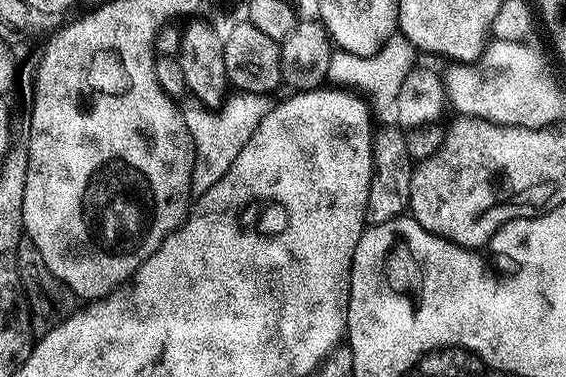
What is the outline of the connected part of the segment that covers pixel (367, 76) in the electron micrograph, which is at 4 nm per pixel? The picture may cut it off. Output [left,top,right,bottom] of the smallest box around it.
[328,33,416,124]

